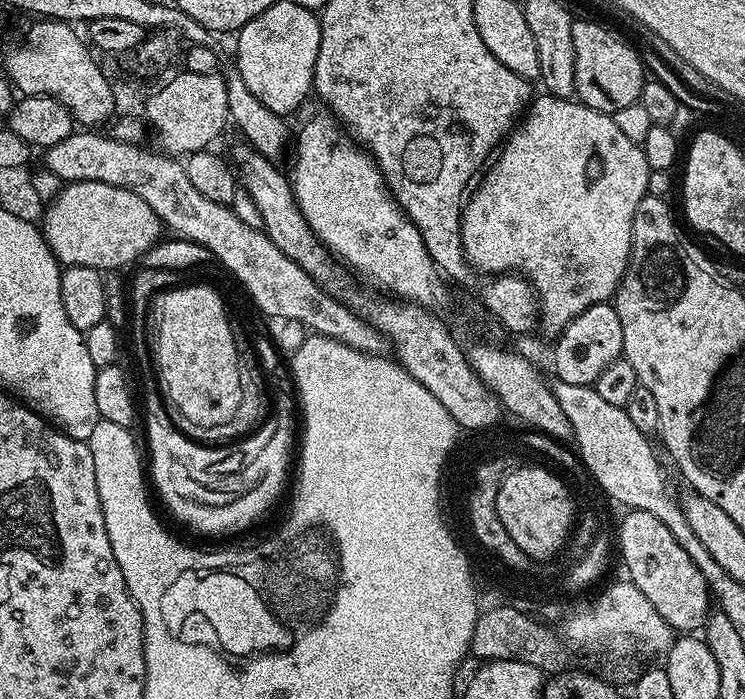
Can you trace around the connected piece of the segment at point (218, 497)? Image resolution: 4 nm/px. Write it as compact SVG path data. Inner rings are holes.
M268 340L258 344L258 355L270 385L270 411L263 423L252 430L256 432L238 441L232 452L228 448L207 448L183 436L172 425L168 417L169 409L163 399L157 398L148 404L151 483L154 488L156 483L165 506L182 523L189 524L196 532L205 532L203 535L208 538L228 538L233 533L247 533L247 528L280 496L278 485L272 484L268 488L276 472L275 456L280 460L288 460L291 456L293 459L294 456L292 439L298 436L298 400L294 395L294 381L289 365L280 364L275 346Z

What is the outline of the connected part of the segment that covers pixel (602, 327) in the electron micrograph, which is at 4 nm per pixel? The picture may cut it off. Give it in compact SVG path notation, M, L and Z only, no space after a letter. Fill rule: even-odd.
M611 303L595 304L571 320L555 337L554 344L552 368L556 371L555 379L577 386L595 385L598 374L624 355L622 322L618 322L618 314Z

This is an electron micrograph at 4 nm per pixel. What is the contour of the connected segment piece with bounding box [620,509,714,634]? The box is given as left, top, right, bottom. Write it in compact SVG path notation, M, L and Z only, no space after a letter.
M640 509L624 514L620 520L620 556L628 571L627 579L650 598L650 606L654 606L677 633L692 634L703 629L710 615L708 603L711 605L714 599L702 571L678 546L678 539L653 514Z

